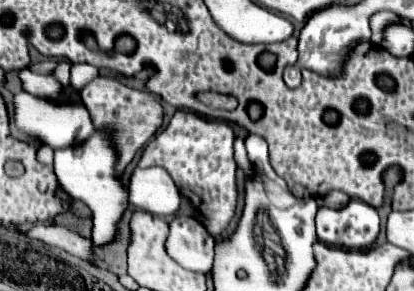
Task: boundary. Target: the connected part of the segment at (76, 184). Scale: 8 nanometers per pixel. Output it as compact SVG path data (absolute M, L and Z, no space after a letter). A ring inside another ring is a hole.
M95 131L93 137L81 147L81 151L75 149L59 149L55 151L55 175L69 193L71 199L83 201L93 215L93 243L105 245L113 241L117 231L117 221L121 219L123 211L129 207L127 189L121 185L119 177L115 177L113 171L115 165L115 149L111 147L109 137L103 131Z

